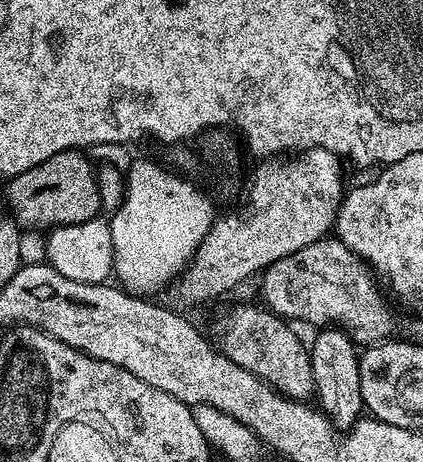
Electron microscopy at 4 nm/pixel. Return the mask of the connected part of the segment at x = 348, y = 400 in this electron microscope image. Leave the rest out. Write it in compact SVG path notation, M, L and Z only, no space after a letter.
M320 328L315 333L316 339L310 342L314 398L318 403L318 409L328 416L332 425L337 430L346 432L354 423L360 421L366 410L362 400L362 380L360 379L361 351L357 343L339 328Z

